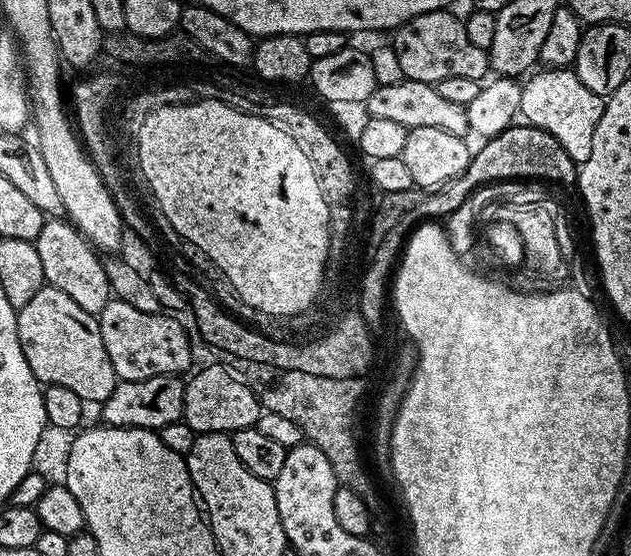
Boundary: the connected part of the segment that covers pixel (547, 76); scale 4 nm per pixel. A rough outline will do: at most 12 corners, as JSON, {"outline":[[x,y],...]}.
{"outline":[[573,69],[525,79],[521,117],[576,164],[592,156],[603,95]]}

